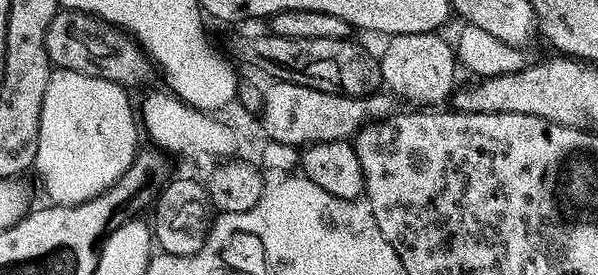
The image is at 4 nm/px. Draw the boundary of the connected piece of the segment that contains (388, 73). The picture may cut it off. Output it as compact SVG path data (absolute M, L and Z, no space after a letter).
M439 33L393 34L387 39L384 51L378 54L383 85L393 95L409 98L412 104L440 102L451 95L456 82L458 59L453 43L439 38Z

